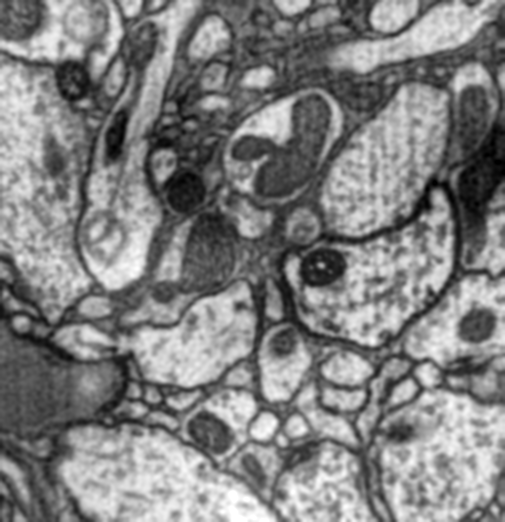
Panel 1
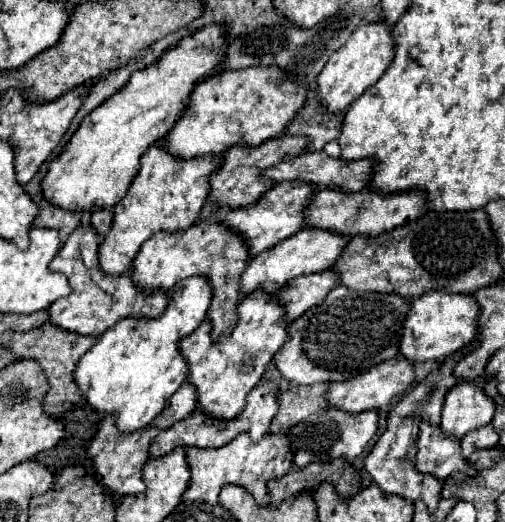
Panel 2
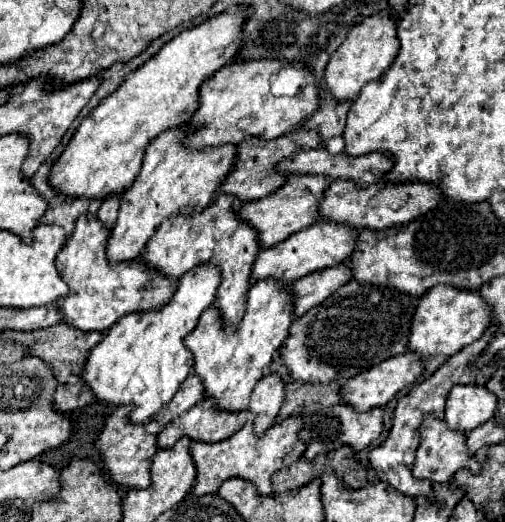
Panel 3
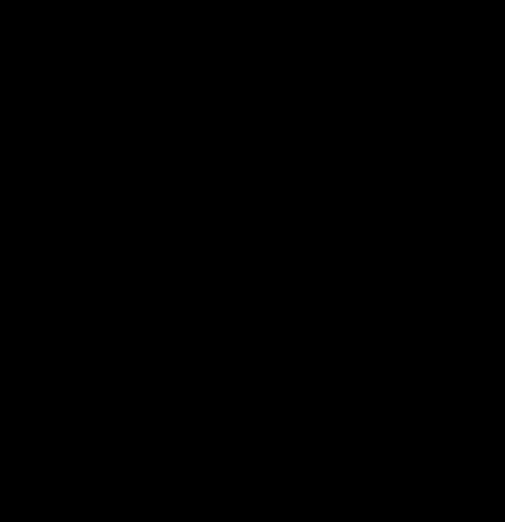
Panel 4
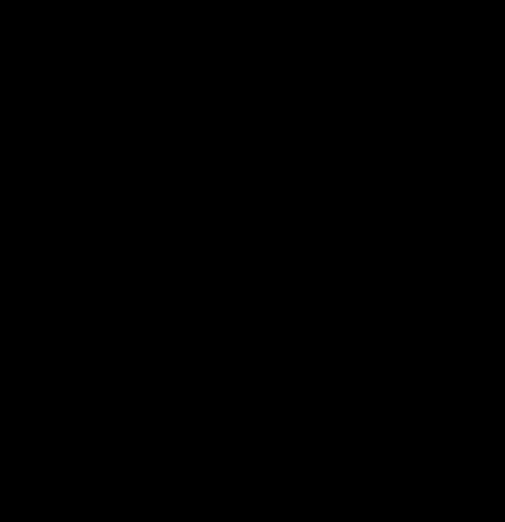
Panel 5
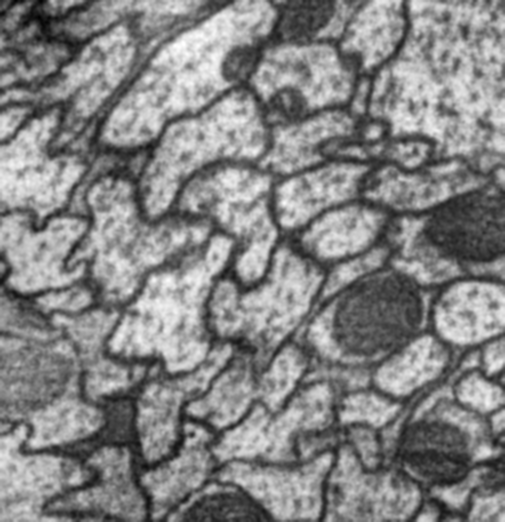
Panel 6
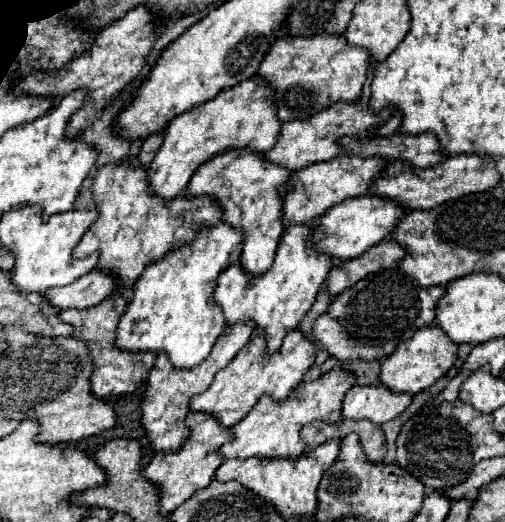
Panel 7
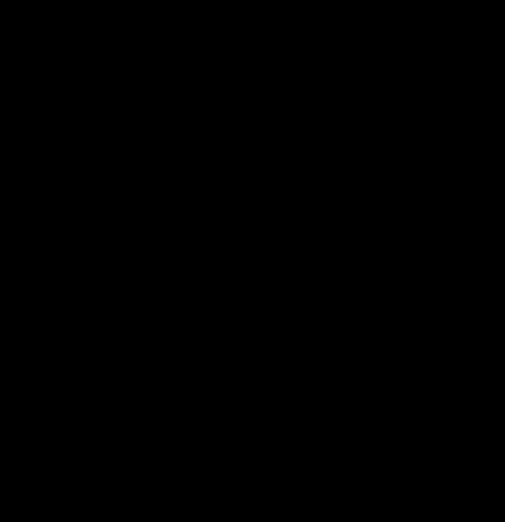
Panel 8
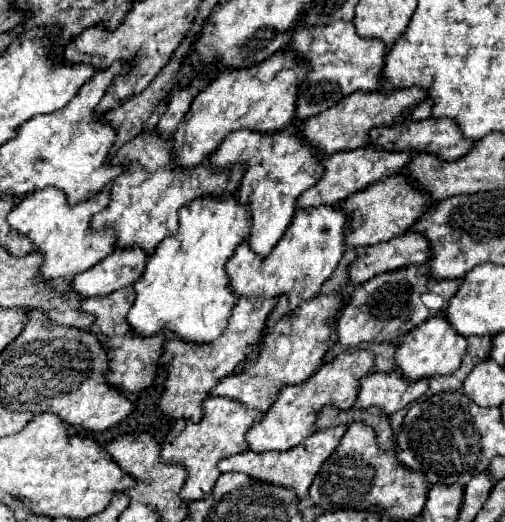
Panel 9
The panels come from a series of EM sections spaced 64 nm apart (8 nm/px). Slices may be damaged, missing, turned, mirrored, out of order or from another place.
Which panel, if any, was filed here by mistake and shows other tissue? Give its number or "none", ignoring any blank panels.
1

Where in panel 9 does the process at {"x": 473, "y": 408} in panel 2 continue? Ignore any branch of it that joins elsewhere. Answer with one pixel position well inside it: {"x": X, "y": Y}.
{"x": 489, "y": 386}

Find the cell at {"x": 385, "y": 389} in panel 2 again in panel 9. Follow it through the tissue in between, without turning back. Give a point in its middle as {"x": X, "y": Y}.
{"x": 433, "y": 350}

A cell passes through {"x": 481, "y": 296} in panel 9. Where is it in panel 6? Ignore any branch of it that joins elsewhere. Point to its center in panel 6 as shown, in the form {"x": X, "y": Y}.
{"x": 469, "y": 313}

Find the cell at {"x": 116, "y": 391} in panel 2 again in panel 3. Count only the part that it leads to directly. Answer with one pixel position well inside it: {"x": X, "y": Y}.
{"x": 140, "y": 363}

